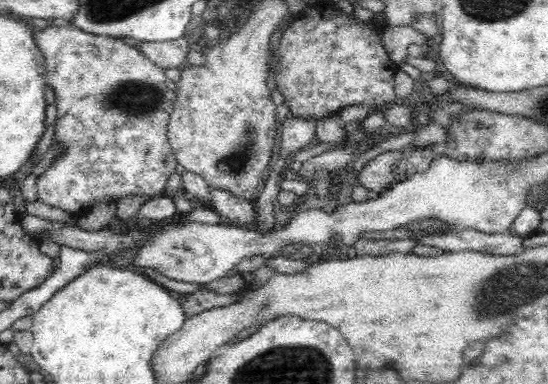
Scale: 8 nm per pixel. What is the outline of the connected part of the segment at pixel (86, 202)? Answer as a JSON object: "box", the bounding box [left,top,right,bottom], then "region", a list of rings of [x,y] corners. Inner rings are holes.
{"box":[34,23,177,218],"region":[[[57,23],[45,28],[34,28],[34,41],[40,51],[43,53],[45,65],[45,80],[56,93],[57,118],[55,120],[55,134],[53,141],[61,145],[63,151],[54,161],[53,164],[42,175],[37,177],[37,196],[38,199],[52,207],[58,207],[62,211],[68,211],[70,215],[74,214],[75,218],[80,218],[96,205],[100,205],[104,199],[113,199],[115,202],[128,197],[128,195],[144,195],[144,197],[158,197],[163,193],[166,183],[170,181],[172,173],[176,172],[177,159],[172,151],[167,131],[170,121],[170,113],[176,103],[176,82],[172,82],[164,72],[165,69],[158,64],[150,61],[138,46],[134,47],[122,41],[122,38],[96,35],[88,31],[82,31],[71,24]]]}

